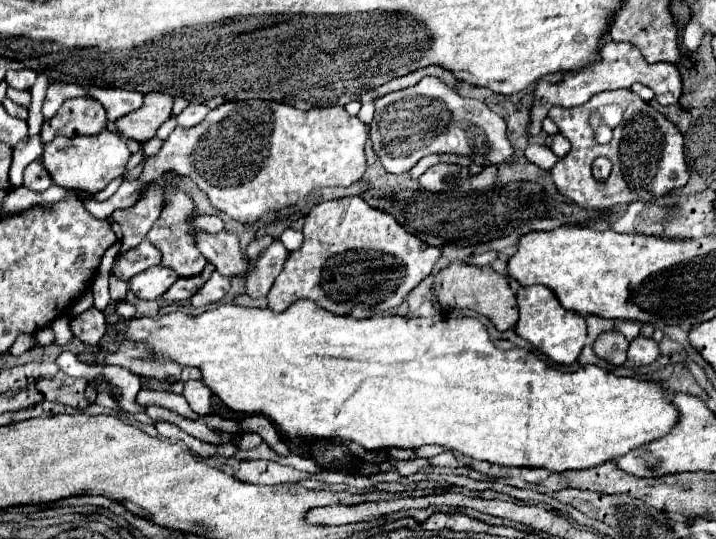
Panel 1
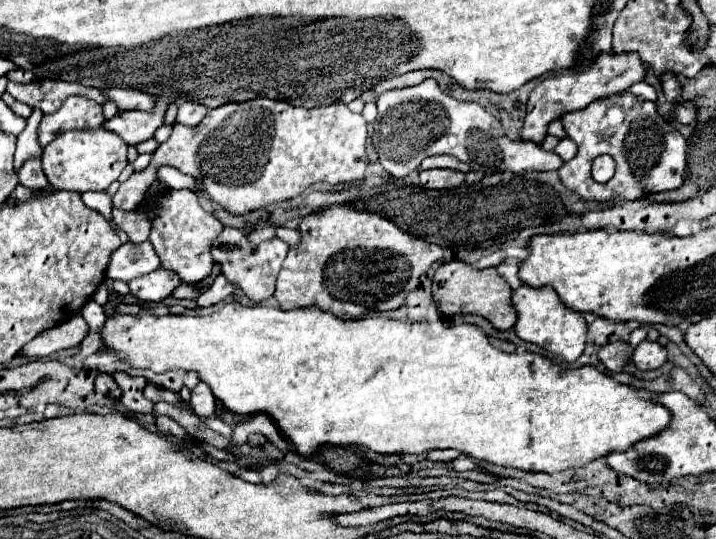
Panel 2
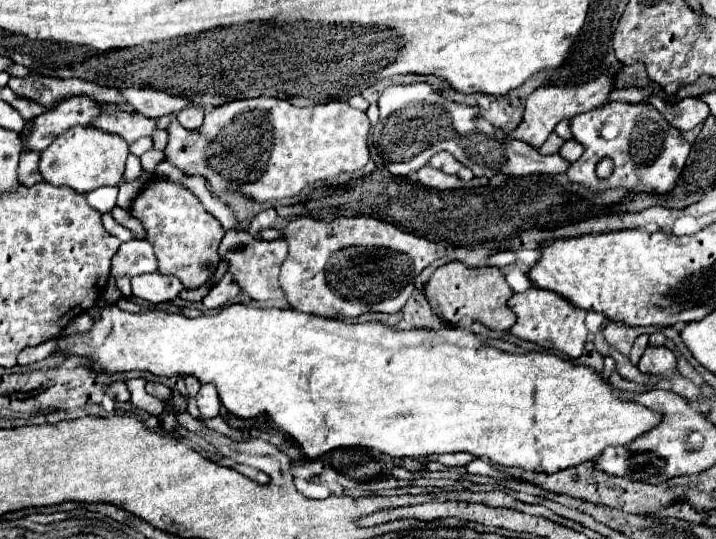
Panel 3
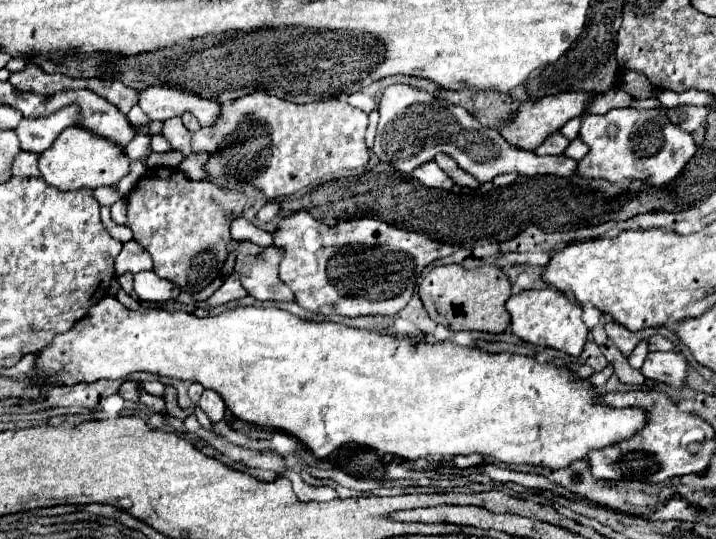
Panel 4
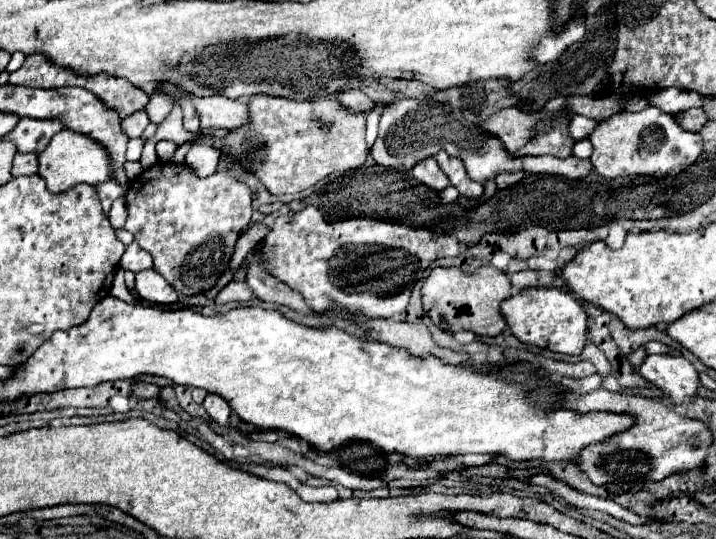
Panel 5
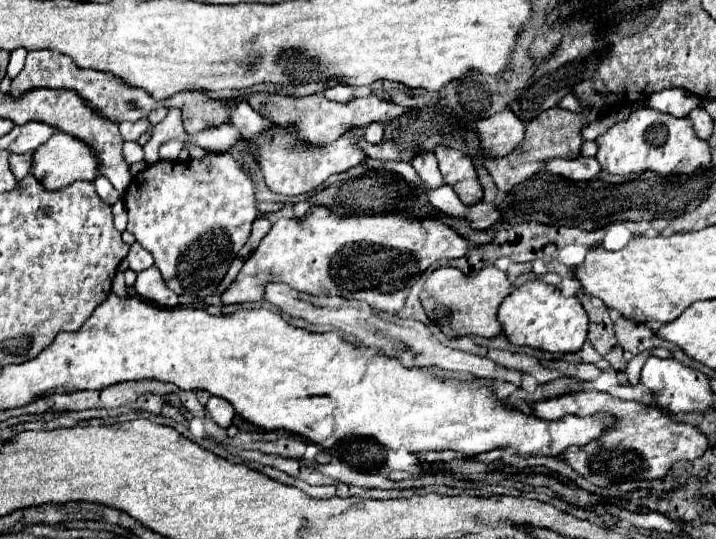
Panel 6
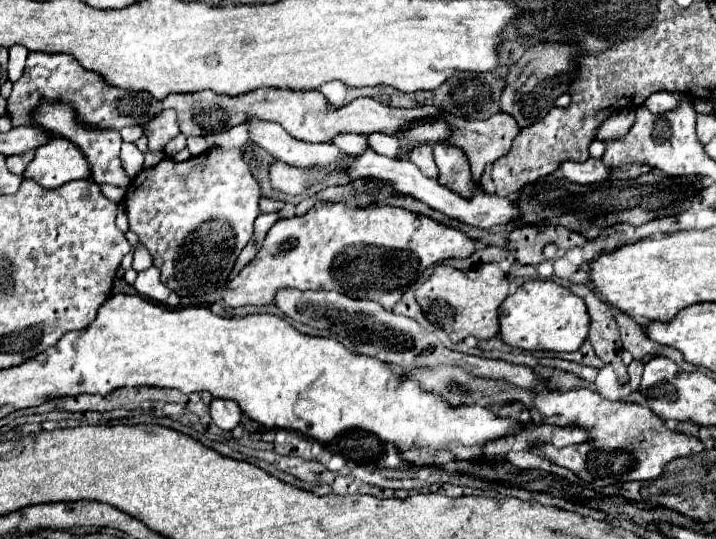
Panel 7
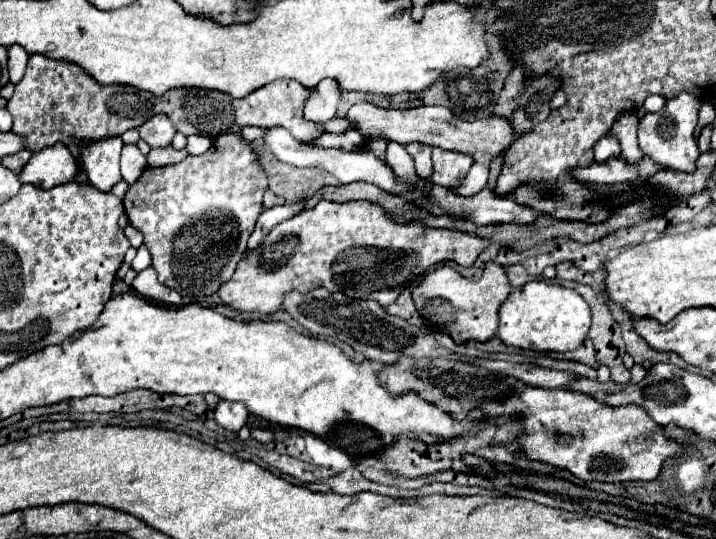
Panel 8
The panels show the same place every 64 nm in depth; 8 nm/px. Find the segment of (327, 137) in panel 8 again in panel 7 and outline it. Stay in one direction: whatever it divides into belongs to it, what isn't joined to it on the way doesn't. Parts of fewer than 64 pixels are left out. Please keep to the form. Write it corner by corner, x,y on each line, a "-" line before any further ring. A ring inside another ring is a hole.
344,132
340,136
334,136
332,144
336,144
346,154
358,154
358,152
362,152
362,150
368,148
368,142
366,142
364,136
360,136
360,134
348,134
348,132

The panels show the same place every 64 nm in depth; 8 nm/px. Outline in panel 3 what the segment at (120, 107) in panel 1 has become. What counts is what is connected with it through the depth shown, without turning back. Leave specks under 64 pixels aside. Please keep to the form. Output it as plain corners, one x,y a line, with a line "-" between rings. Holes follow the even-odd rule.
126,88
122,94
128,98
128,104
132,104
138,110
138,114
146,118
178,114
180,110
194,106
194,102
188,98
172,96
168,92
154,90
154,88

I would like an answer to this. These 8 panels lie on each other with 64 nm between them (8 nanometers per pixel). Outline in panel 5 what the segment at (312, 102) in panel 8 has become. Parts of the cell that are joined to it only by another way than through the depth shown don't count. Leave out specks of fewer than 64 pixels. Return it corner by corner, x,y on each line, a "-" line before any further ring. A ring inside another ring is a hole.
340,90
334,96
336,96
338,102
342,102
348,108
364,108
364,110
370,110
374,106
372,100
366,94
362,94
360,90

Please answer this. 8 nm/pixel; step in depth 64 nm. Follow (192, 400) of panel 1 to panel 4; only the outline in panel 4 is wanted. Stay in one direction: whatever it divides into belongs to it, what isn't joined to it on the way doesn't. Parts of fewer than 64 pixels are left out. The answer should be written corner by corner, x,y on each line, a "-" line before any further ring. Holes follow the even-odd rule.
204,390
198,406
208,414
208,418
212,422
220,422
224,418
224,412
226,412
226,404
222,400
222,396
218,396
216,392
212,390

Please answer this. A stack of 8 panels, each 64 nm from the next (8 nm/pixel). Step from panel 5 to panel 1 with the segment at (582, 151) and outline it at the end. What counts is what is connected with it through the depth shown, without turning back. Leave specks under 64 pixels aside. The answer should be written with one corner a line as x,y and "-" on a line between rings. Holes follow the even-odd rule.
556,134
556,136
554,136
554,144
552,144
552,152
554,152
558,158
564,158
564,156
570,152
570,142
568,142
562,134

